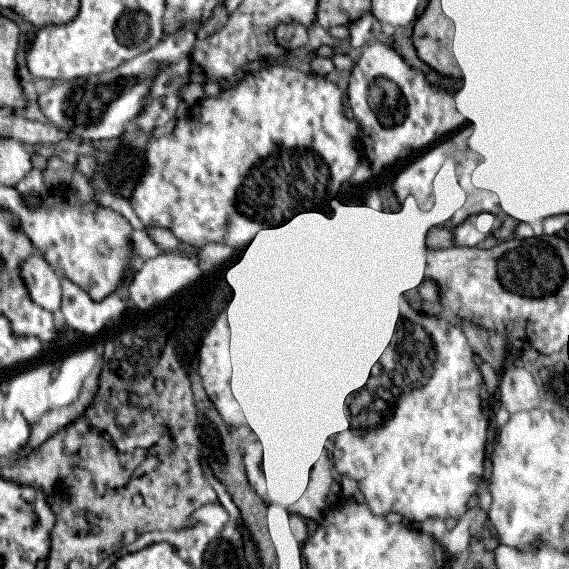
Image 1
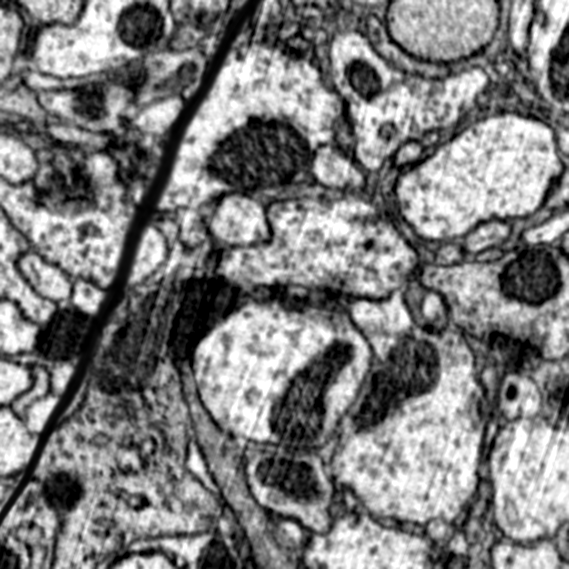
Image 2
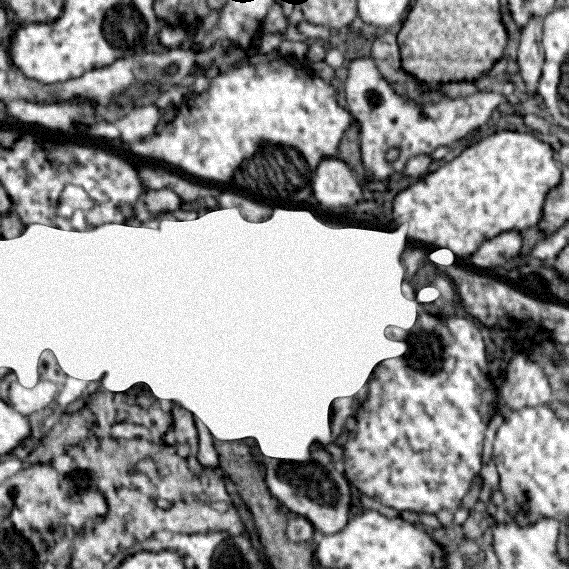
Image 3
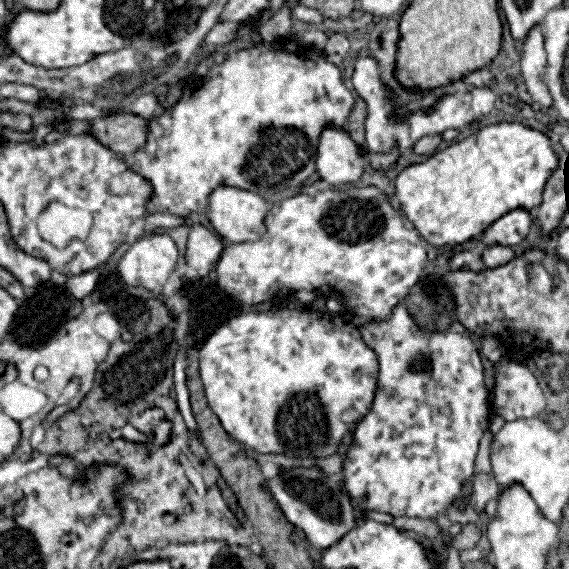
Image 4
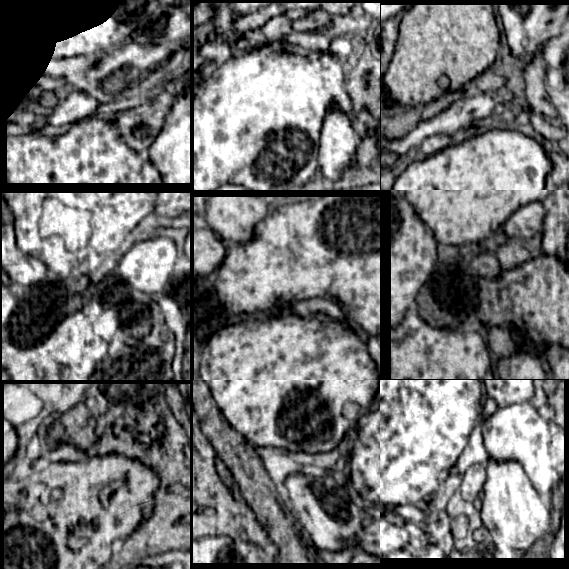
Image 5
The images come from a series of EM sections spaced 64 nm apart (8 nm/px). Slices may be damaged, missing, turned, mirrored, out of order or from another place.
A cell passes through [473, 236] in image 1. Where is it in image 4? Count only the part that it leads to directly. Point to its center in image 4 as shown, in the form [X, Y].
[511, 229]

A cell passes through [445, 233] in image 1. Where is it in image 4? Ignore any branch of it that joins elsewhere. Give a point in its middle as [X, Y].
[461, 260]

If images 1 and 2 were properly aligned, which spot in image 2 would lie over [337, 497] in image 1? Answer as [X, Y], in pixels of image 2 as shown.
[334, 502]

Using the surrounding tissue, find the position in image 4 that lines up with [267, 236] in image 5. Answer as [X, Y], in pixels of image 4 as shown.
[264, 230]

